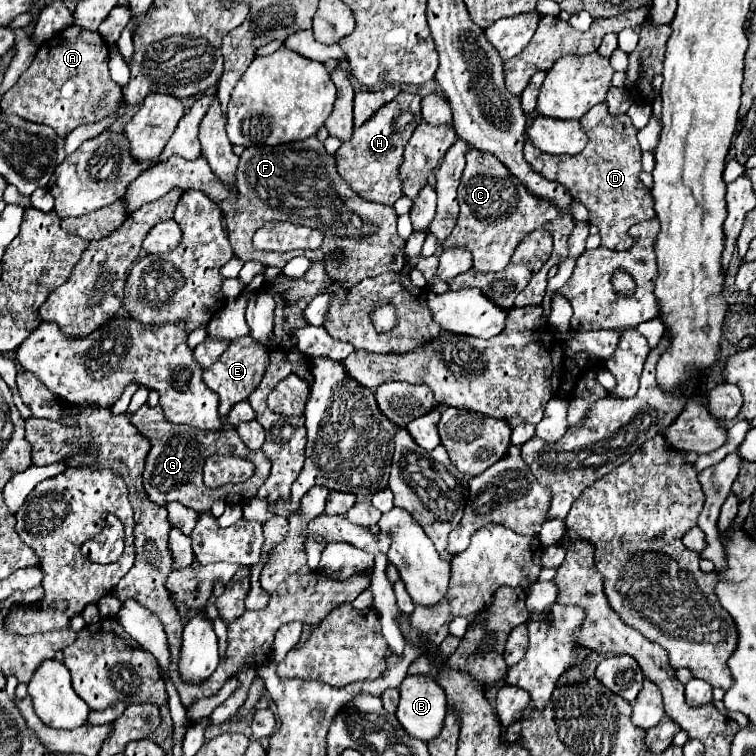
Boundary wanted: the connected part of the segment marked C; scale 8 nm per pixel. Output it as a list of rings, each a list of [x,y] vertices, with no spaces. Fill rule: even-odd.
[[[468,149],[466,151],[466,167],[460,179],[458,187],[458,203],[460,203],[460,217],[452,231],[452,235],[446,239],[444,249],[448,247],[466,247],[474,257],[474,269],[478,271],[500,271],[508,265],[516,245],[522,241],[524,235],[528,235],[534,229],[546,229],[554,237],[554,251],[548,263],[532,277],[532,289],[524,289],[520,297],[514,301],[514,307],[526,307],[526,305],[542,305],[544,293],[546,293],[546,273],[550,267],[560,265],[568,257],[568,237],[574,229],[574,219],[568,213],[562,213],[556,209],[552,201],[546,201],[546,197],[538,197],[530,193],[508,169],[498,161],[494,155]]]

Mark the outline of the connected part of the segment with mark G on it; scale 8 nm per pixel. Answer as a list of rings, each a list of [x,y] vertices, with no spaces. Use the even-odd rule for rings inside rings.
[[[142,405],[138,409],[138,413],[132,417],[132,423],[150,441],[150,453],[146,455],[146,471],[144,471],[144,489],[146,489],[150,501],[154,501],[160,507],[176,501],[188,509],[206,513],[206,511],[210,511],[210,505],[216,499],[222,499],[226,503],[242,503],[244,499],[256,497],[260,485],[270,475],[270,469],[272,469],[270,461],[264,457],[262,451],[250,451],[238,437],[234,425],[230,427],[228,423],[224,423],[222,429],[206,431],[206,433],[202,433],[200,429],[194,429],[190,425],[172,425],[172,423],[164,421],[164,413],[162,413],[160,405],[156,405],[156,407]],[[214,447],[216,447],[216,453],[232,453],[236,457],[248,457],[256,465],[254,477],[248,479],[246,483],[224,485],[222,489],[206,487],[202,481],[202,467],[204,467],[206,457],[210,457],[214,453]]]

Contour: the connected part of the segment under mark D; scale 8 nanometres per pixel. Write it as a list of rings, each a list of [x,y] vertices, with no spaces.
[[[606,103],[592,107],[580,119],[590,141],[586,149],[574,157],[570,155],[546,155],[530,145],[530,139],[524,141],[526,161],[550,181],[562,183],[574,199],[578,199],[590,211],[588,223],[600,229],[602,247],[612,251],[628,249],[630,235],[628,229],[636,223],[648,221],[654,217],[654,199],[638,179],[642,171],[640,163],[640,145],[636,141],[638,129],[632,125],[628,115],[610,115]]]

